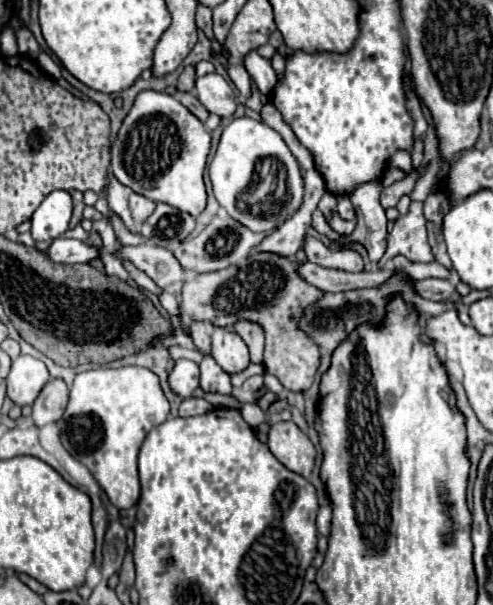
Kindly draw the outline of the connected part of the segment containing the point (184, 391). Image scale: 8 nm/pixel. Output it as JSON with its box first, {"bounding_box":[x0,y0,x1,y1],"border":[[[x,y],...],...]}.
{"bounding_box":[168,360,200,398],"border":[[[178,360],[168,380],[174,394],[182,398],[190,398],[192,392],[200,386],[200,368],[190,360]]]}

